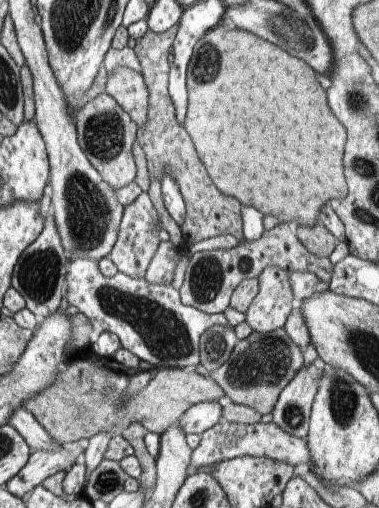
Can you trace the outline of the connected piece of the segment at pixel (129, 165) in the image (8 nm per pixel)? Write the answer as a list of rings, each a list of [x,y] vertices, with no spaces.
[[[102,93],[87,100],[77,111],[76,126],[77,140],[82,151],[106,183],[117,190],[135,181],[137,165],[133,145],[137,140],[138,127],[110,94]]]

